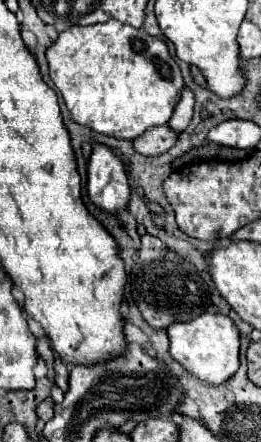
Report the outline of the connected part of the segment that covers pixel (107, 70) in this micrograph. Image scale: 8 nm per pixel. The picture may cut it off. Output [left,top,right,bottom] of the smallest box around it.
[46,20,184,140]

